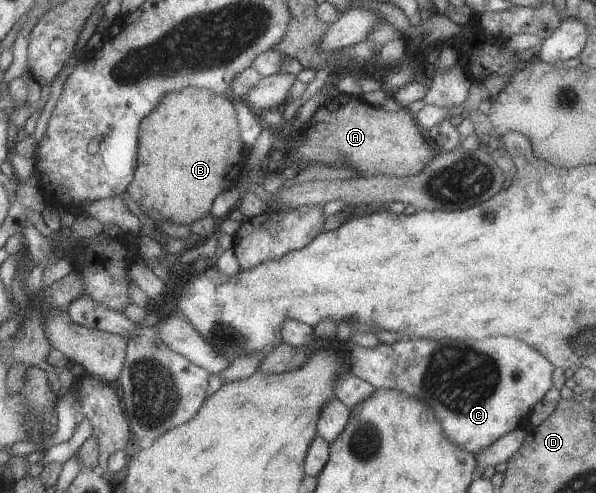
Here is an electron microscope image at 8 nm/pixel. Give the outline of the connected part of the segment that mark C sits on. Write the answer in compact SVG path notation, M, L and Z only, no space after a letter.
M504 336L482 341L404 339L372 349L352 345L349 366L376 389L398 389L433 408L444 435L475 456L496 439L527 425L534 405L553 387L555 370L542 353Z

